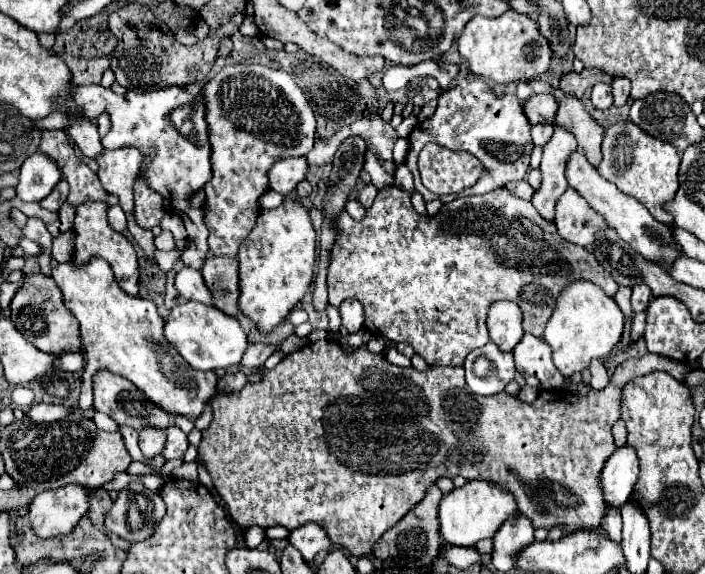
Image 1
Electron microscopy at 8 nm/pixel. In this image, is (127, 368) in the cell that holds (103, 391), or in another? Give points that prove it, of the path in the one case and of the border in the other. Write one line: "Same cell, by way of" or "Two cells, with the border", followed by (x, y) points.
Two cells, with the border (93, 392), (93, 377), (97, 374), (97, 371), (104, 369), (133, 382), (144, 392), (149, 401), (164, 409)

